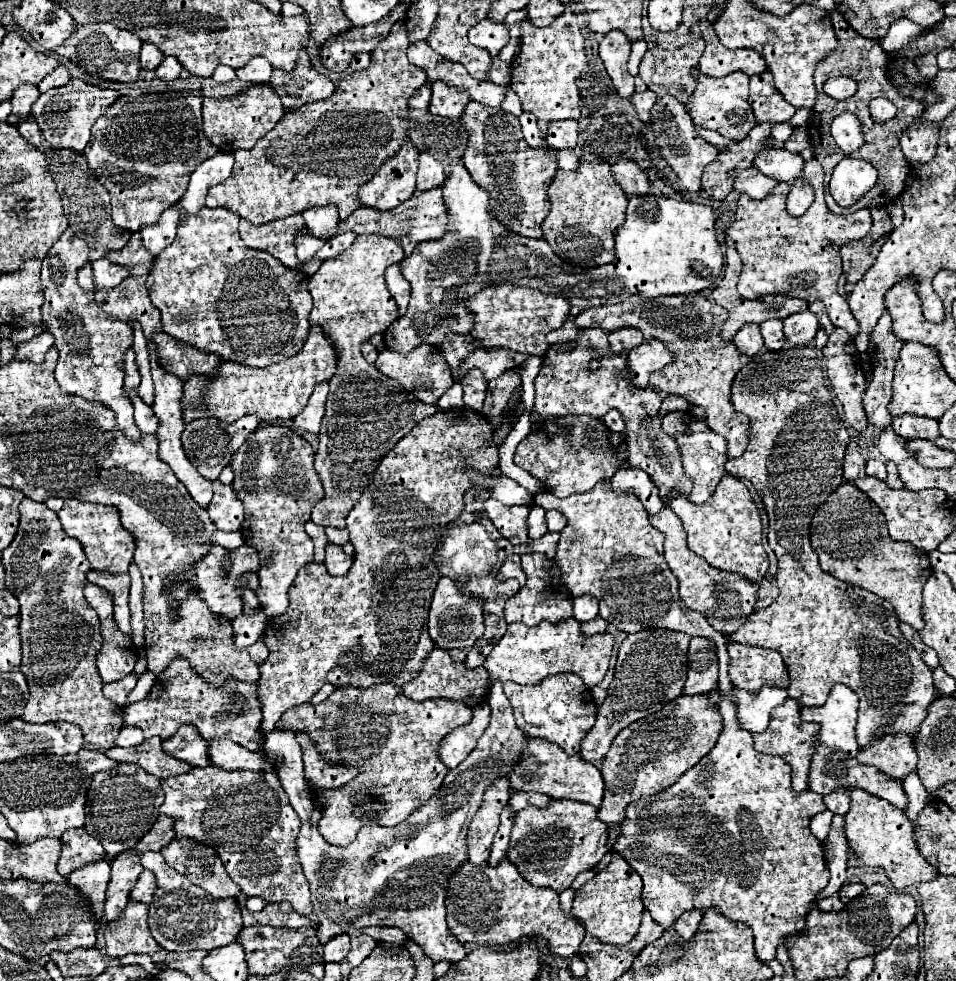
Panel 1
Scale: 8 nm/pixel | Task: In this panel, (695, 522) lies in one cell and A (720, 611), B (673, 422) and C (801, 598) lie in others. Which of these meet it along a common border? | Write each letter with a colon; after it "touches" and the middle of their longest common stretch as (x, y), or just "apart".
A: touches (701, 555)
B: touches (705, 500)
C: touches (734, 475)

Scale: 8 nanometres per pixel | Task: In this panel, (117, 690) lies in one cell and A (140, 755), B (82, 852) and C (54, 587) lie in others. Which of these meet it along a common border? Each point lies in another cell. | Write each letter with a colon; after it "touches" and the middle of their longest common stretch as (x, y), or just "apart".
A: apart
B: apart
C: touches (109, 698)

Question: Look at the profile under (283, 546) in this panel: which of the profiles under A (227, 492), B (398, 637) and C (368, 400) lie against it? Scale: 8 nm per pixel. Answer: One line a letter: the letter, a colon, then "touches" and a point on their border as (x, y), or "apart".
A: touches (242, 504)
B: touches (287, 591)
C: touches (321, 483)

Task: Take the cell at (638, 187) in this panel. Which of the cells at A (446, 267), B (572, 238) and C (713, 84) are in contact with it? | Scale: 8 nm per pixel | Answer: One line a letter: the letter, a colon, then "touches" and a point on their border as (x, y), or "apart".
A: touches (638, 194)
B: touches (617, 183)
C: apart

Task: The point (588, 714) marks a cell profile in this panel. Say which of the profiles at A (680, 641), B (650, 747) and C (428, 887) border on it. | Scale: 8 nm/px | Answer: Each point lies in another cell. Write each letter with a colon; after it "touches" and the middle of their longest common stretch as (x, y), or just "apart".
A: touches (589, 729)
B: apart
C: touches (513, 712)

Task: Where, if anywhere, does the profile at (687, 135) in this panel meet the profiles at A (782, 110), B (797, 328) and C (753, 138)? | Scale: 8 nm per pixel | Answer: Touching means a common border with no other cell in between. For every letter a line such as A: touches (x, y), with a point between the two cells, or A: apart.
A: apart
B: apart
C: touches (709, 143)

